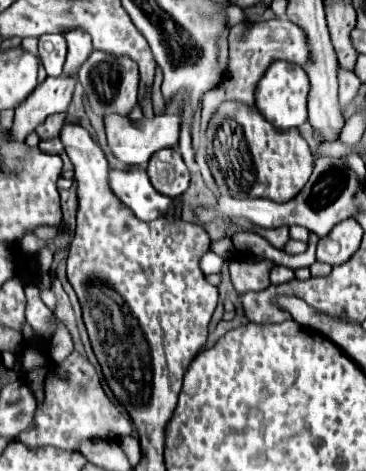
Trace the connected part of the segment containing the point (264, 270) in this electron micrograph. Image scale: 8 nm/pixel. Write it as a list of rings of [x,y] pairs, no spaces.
[[[237,256],[233,260],[233,264],[229,264],[229,272],[231,272],[231,280],[235,290],[241,292],[259,292],[265,290],[271,282],[269,282],[269,268],[273,266],[271,260],[265,258],[257,258],[257,264],[237,264]]]

